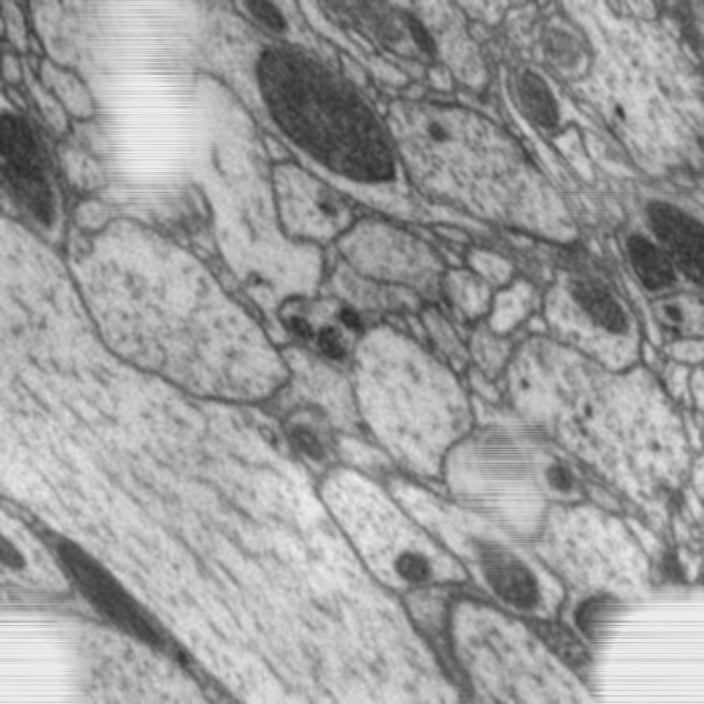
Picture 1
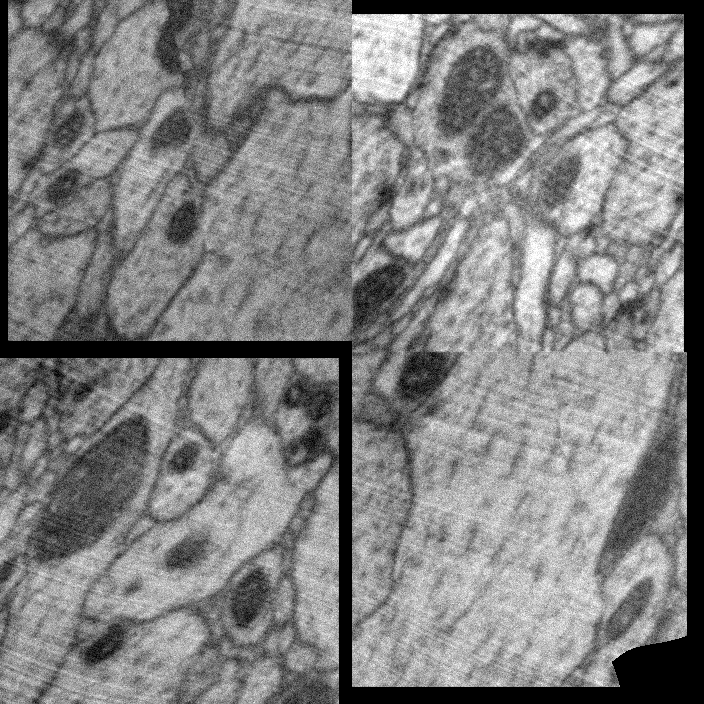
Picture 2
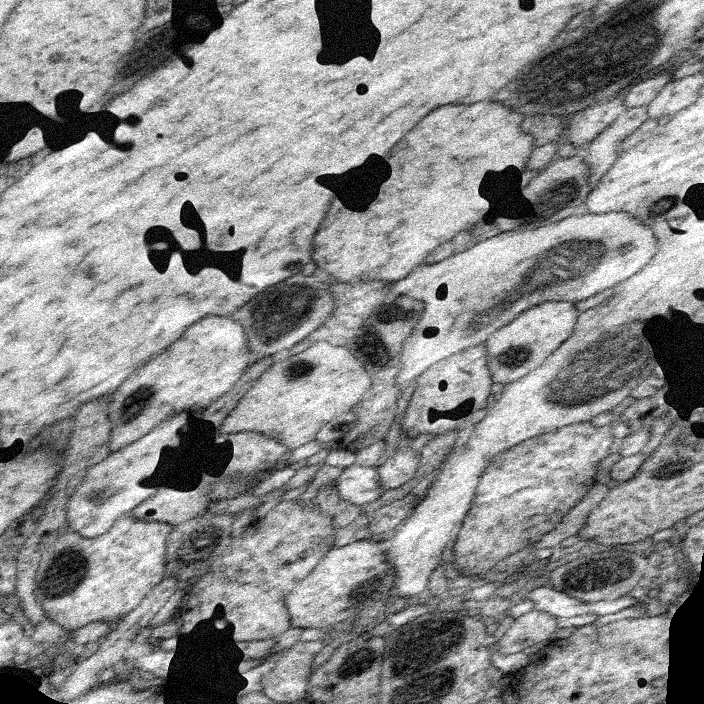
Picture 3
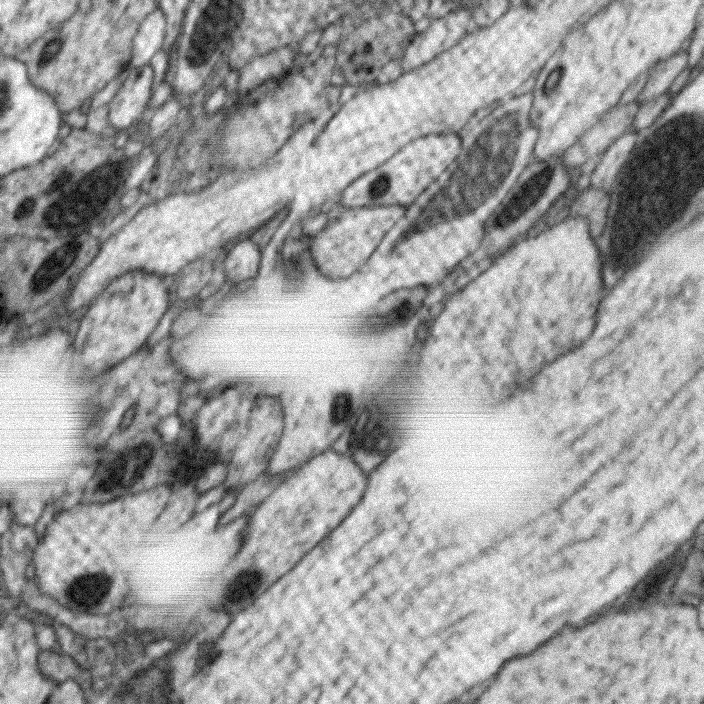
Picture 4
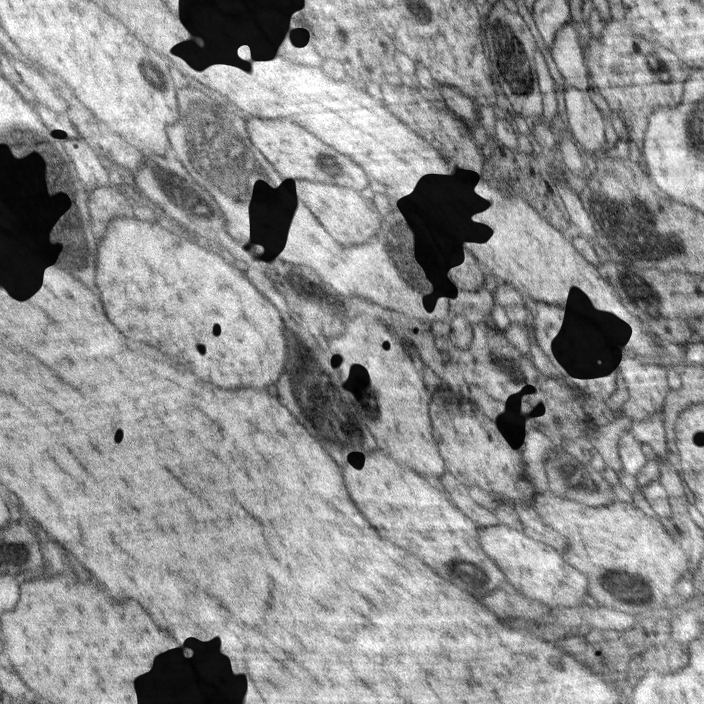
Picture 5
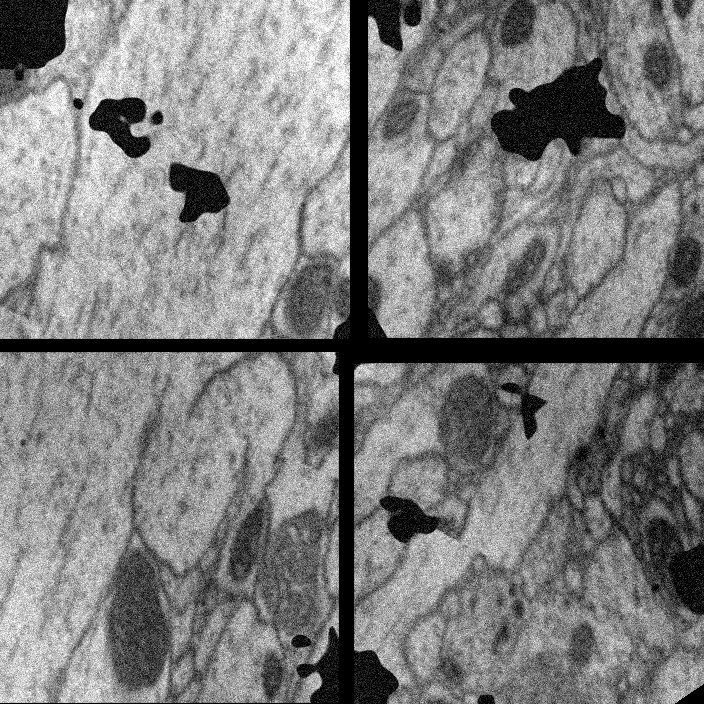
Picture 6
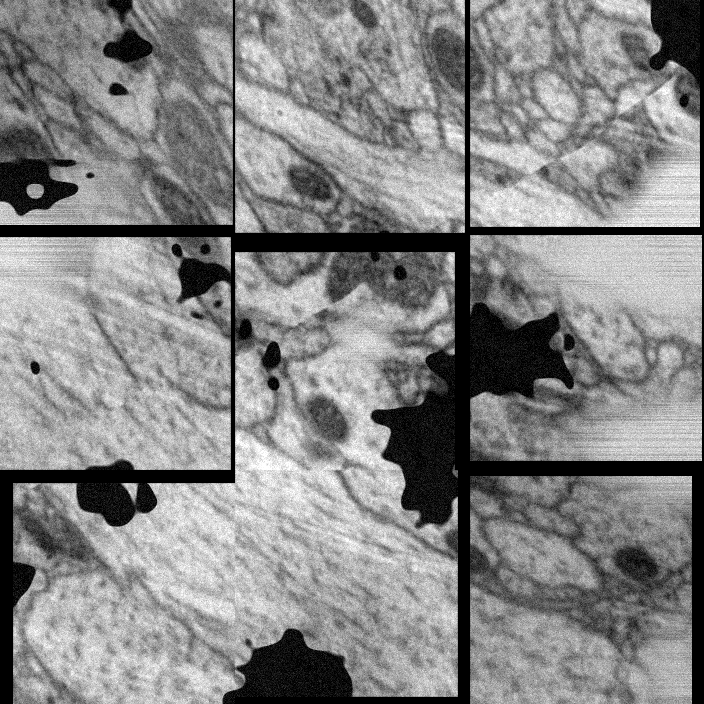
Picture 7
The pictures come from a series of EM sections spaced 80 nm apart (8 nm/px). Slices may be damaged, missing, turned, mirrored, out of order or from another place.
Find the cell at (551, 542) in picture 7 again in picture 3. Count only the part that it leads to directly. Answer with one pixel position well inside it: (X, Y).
(127, 477)

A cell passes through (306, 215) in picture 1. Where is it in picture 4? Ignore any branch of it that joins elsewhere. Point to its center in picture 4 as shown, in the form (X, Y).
(398, 180)

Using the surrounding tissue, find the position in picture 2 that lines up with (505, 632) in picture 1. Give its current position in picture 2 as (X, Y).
(215, 89)

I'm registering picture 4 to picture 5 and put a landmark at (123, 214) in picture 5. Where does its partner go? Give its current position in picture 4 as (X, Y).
(573, 218)

